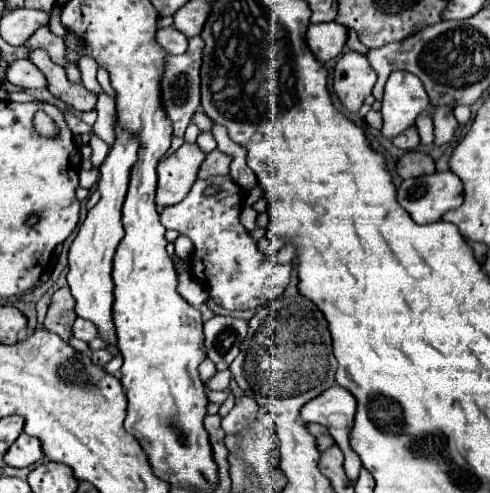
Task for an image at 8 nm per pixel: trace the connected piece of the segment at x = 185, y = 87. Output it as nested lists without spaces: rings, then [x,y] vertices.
[[[199,36],[189,40],[189,48],[181,56],[167,56],[165,58],[165,70],[161,74],[161,106],[171,120],[171,128],[175,136],[183,136],[185,128],[191,124],[193,114],[201,106],[201,96],[199,96],[199,66],[201,66],[201,50],[203,50],[203,40]]]

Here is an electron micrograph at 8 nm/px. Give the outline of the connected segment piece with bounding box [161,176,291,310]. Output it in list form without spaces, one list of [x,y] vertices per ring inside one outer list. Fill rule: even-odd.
[[[209,178],[193,184],[191,192],[173,206],[163,208],[161,224],[169,230],[179,230],[183,236],[189,236],[195,244],[193,260],[203,264],[191,264],[195,278],[209,286],[211,298],[217,300],[227,310],[247,310],[259,308],[285,290],[291,278],[291,264],[277,264],[263,252],[259,252],[257,242],[239,222],[239,208],[243,202],[243,190],[227,178]],[[205,188],[219,188],[217,194],[207,196]]]

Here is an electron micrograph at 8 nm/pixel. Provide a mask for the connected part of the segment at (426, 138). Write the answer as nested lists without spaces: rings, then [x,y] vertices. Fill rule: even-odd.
[[[421,114],[417,118],[417,130],[419,130],[419,136],[421,136],[421,144],[423,146],[433,144],[433,122],[431,122],[431,116],[429,114]]]

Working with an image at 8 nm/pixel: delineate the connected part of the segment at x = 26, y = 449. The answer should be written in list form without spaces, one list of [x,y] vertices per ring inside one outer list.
[[[21,434],[17,438],[17,442],[7,450],[5,454],[5,464],[15,466],[15,468],[23,468],[23,466],[33,466],[35,462],[39,462],[43,458],[43,448],[41,442],[29,434]]]

